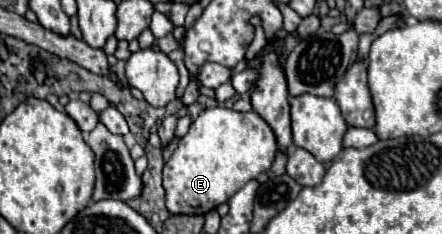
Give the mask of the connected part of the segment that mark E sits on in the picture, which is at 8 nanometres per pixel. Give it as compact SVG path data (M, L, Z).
M226 107L204 109L164 165L168 211L172 215L206 215L220 203L226 203L236 189L268 171L276 151L276 137L258 113L240 113Z

